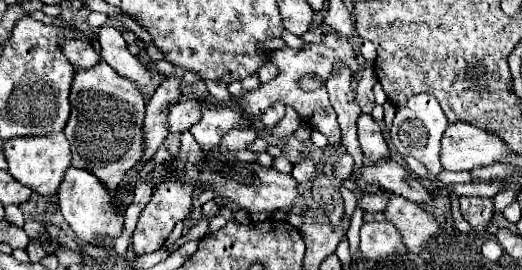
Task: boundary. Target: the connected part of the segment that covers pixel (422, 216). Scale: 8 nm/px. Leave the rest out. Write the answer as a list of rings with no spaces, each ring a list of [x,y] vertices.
[[[394,194],[390,196],[388,206],[384,208],[384,214],[386,214],[386,220],[398,228],[398,232],[402,234],[404,246],[410,252],[422,252],[424,242],[430,236],[434,236],[438,230],[436,220],[424,208],[420,208],[420,204],[414,204]]]

